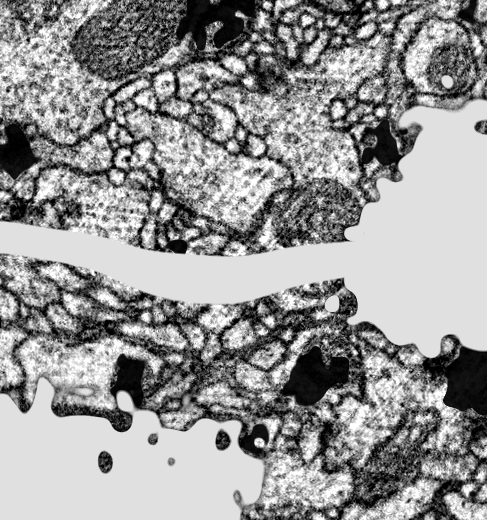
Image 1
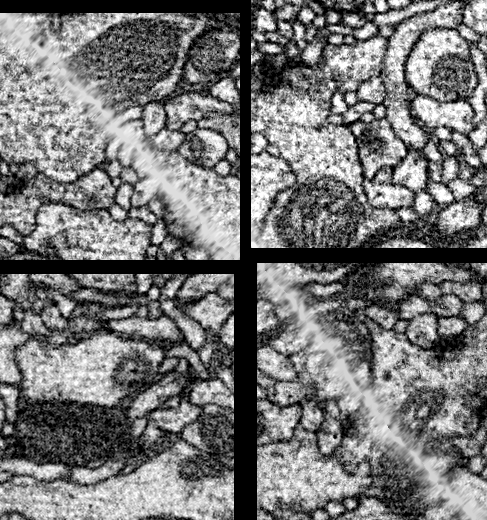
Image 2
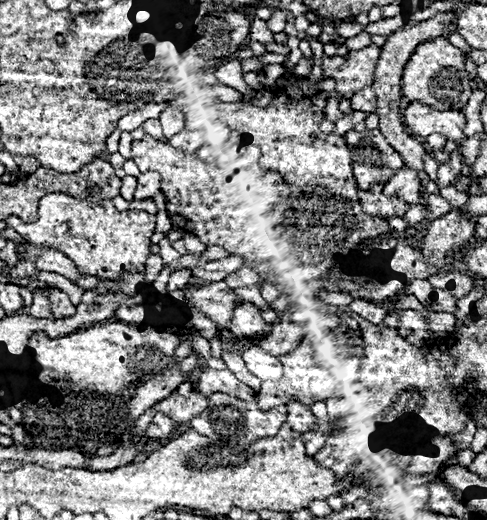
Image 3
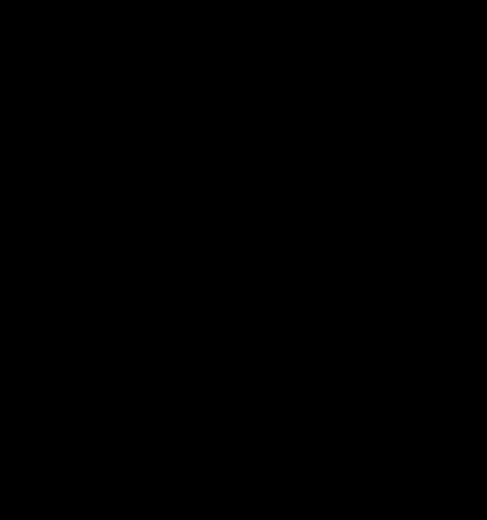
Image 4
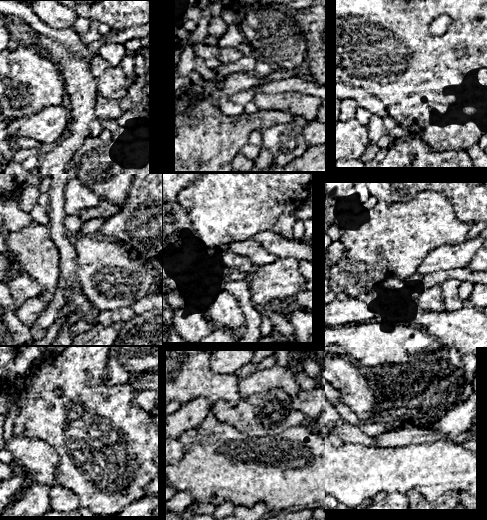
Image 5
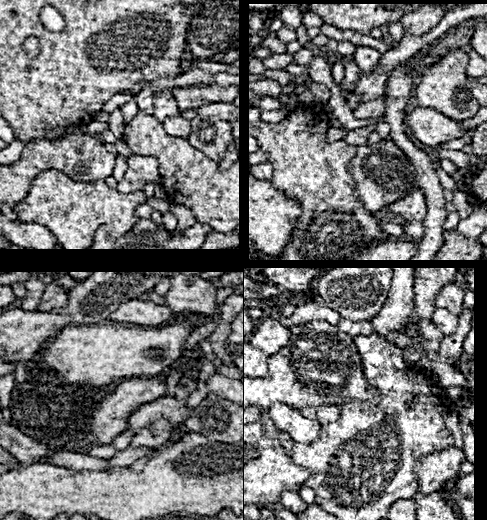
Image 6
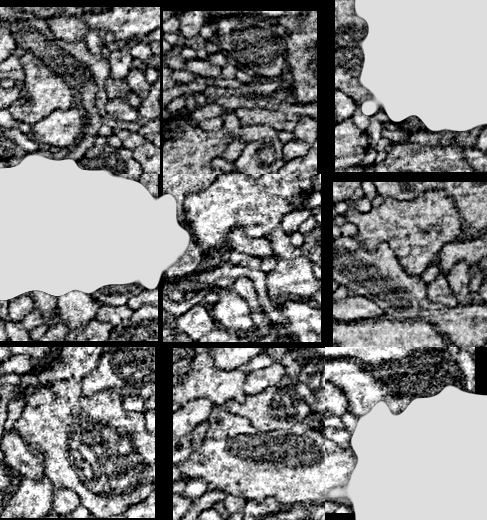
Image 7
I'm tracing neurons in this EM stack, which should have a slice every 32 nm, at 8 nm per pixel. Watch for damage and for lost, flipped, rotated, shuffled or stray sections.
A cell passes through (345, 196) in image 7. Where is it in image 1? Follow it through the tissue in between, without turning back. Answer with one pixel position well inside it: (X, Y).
(143, 151)

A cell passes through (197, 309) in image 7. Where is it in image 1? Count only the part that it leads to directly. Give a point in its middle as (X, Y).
(273, 352)

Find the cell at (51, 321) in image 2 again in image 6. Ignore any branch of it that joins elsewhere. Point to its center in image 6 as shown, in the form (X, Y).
(54, 293)

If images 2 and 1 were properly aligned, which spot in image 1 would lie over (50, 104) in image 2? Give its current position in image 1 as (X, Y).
(49, 66)

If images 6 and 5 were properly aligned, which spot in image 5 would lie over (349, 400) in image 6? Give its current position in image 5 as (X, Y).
(118, 387)

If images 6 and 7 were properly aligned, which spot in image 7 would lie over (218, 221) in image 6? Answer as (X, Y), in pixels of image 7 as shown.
(259, 228)

